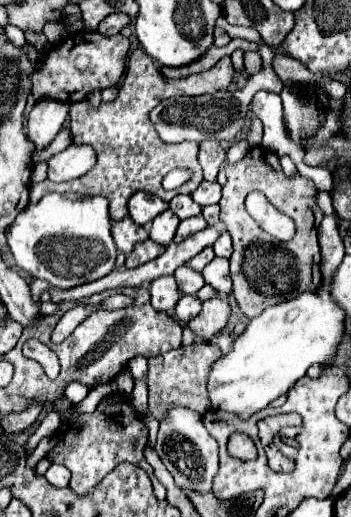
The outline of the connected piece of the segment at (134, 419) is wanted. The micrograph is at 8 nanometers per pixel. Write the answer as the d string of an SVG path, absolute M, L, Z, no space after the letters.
M122 395L106 397L92 415L86 415L86 413L84 415L62 415L62 425L56 431L58 445L48 453L48 457L54 463L62 463L64 467L70 469L72 473L70 489L76 495L88 495L88 491L92 491L92 487L96 487L96 483L100 483L104 475L114 471L120 463L128 461L128 463L134 463L146 469L154 485L154 495L156 499L162 501L166 497L166 489L154 477L152 467L144 459L144 445L148 439L148 429L144 421L140 421L142 419L140 413L136 413L134 407L123 397Z

